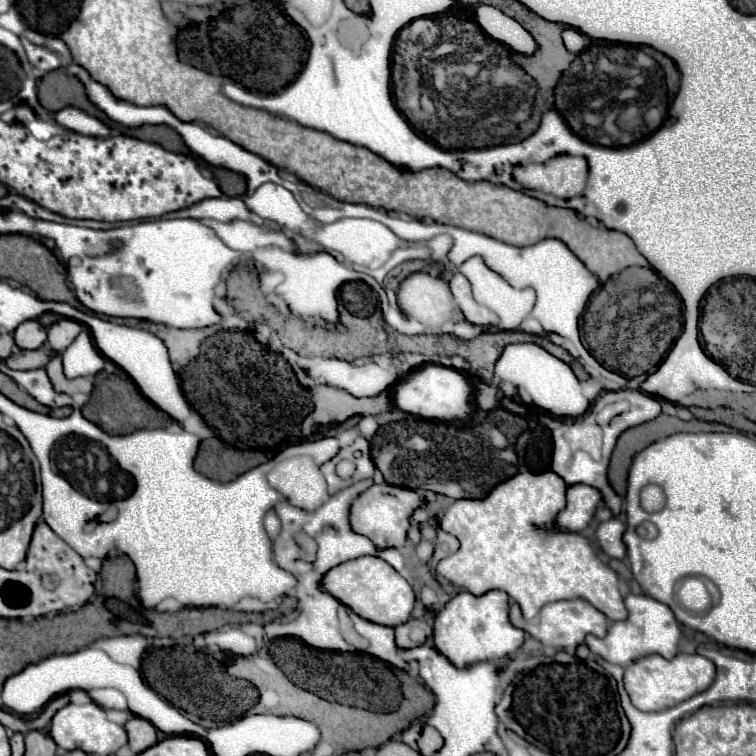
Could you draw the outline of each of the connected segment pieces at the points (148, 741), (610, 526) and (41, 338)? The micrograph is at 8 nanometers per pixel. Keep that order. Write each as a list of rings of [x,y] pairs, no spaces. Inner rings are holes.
[[[131,717],[125,723],[125,731],[129,735],[129,747],[133,753],[143,753],[157,743],[157,729],[141,717]]]
[[[613,517],[605,523],[601,523],[597,527],[597,541],[601,545],[601,549],[609,555],[609,557],[615,557],[615,559],[623,559],[627,555],[627,549],[625,549],[625,543],[623,543],[623,533],[625,533],[627,525]]]
[[[23,321],[13,337],[21,349],[39,349],[47,341],[47,329],[39,321]]]

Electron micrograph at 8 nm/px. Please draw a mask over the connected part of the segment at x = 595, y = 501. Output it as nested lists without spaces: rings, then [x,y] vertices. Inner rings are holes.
[[[571,485],[567,489],[567,507],[557,515],[559,527],[567,531],[583,531],[593,519],[603,495],[589,485]]]

